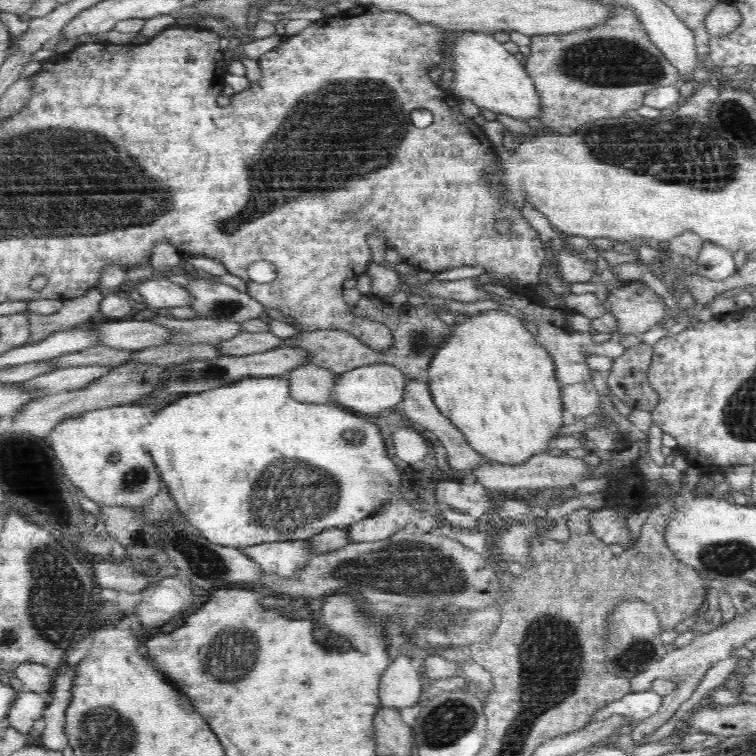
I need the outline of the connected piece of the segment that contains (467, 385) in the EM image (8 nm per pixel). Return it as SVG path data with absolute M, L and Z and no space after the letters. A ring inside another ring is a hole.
M501 310L480 312L456 323L455 333L447 338L427 368L428 388L438 410L460 429L467 443L493 462L522 465L540 452L545 452L562 426L561 386L556 378L556 365L524 323Z

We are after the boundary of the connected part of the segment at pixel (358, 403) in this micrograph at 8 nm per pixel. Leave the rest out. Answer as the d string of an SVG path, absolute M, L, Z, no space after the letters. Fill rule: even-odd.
M391 363L364 365L339 374L330 400L332 404L342 405L344 408L352 409L353 412L373 416L382 414L392 406L396 406L398 402L402 402L409 384L410 380L403 371Z

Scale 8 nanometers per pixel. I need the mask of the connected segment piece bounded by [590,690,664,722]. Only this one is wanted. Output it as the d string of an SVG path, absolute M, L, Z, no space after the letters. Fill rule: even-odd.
M652 690L626 694L621 700L608 704L604 709L596 710L590 722L602 722L614 715L624 715L626 718L642 722L658 712L663 704L663 698Z

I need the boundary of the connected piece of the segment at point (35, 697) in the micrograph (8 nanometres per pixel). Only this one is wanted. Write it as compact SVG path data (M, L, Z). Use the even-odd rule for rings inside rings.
M18 692L7 716L10 727L22 734L29 733L34 723L43 718L47 703L42 693Z

